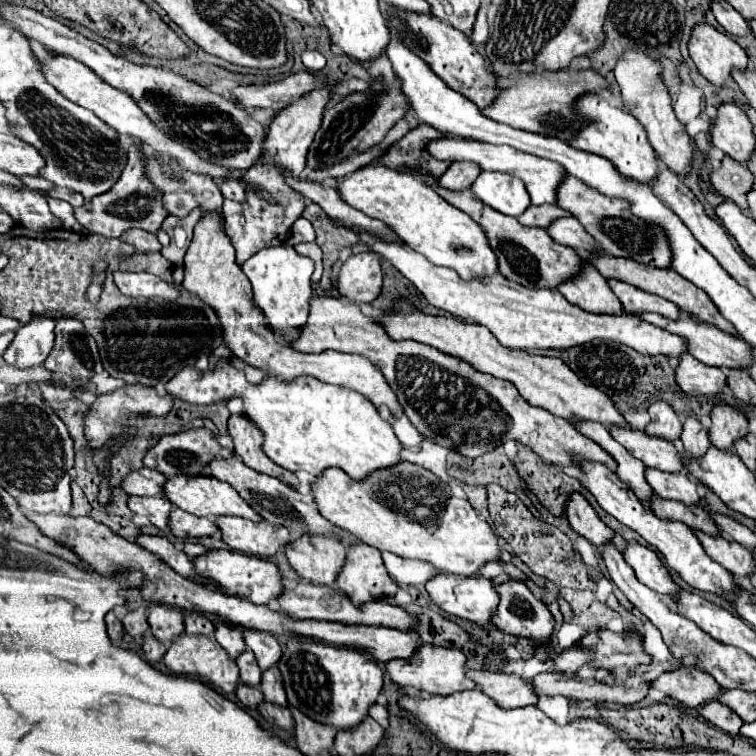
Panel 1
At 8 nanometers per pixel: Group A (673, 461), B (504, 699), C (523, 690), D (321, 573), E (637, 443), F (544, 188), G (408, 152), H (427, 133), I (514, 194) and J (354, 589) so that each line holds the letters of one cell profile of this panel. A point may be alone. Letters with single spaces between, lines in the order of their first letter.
A E
B C
D
F
G H
I
J

